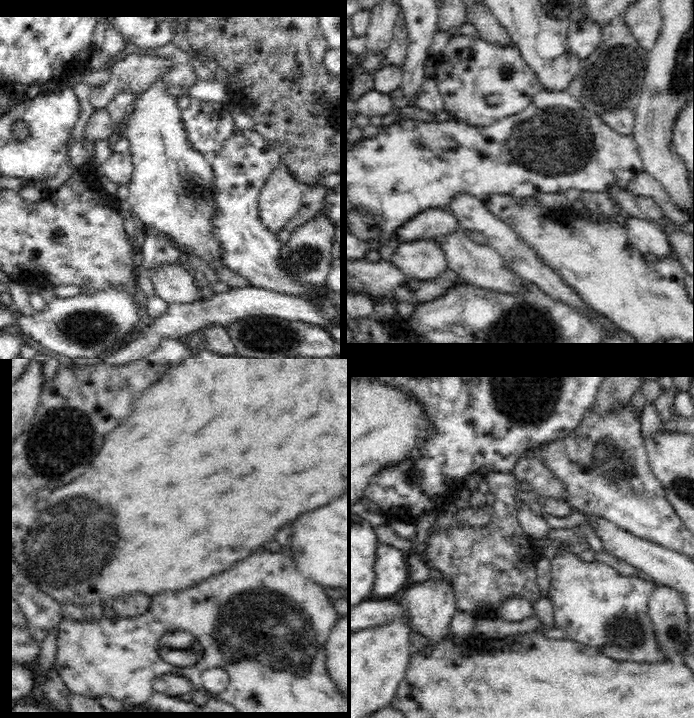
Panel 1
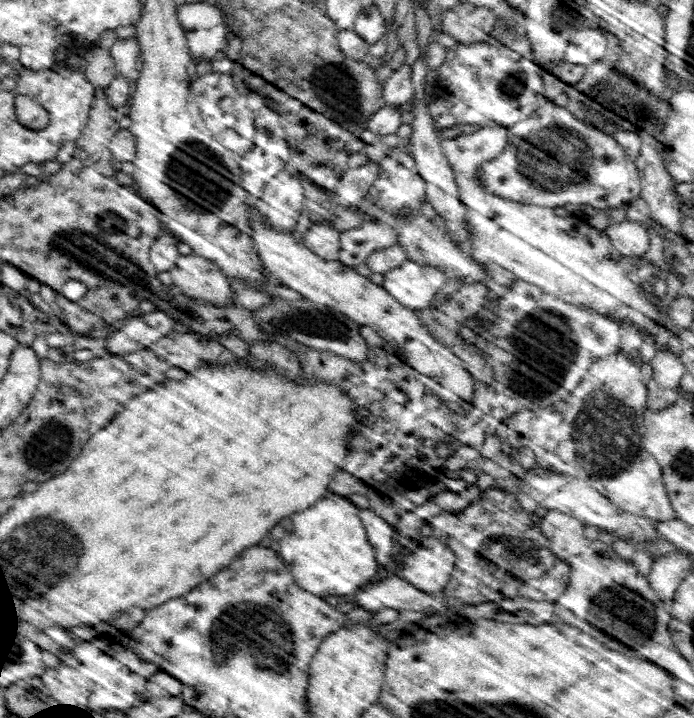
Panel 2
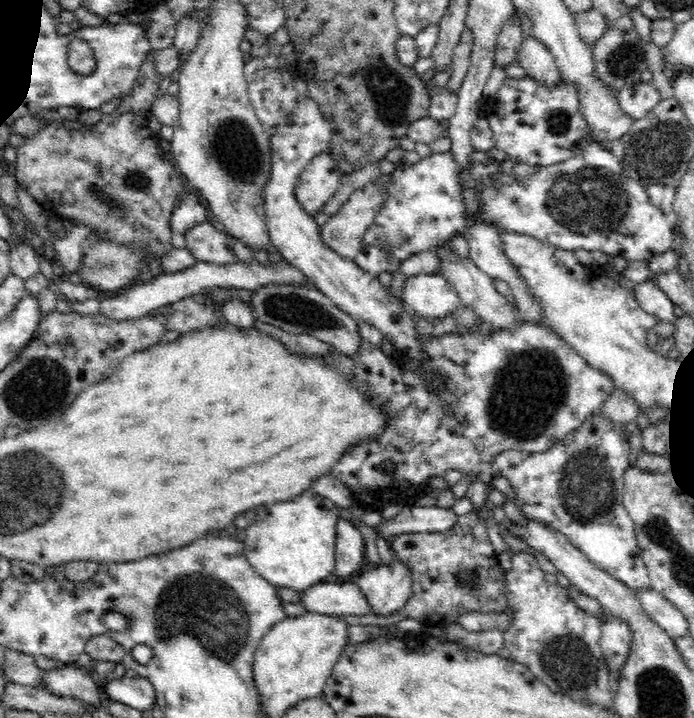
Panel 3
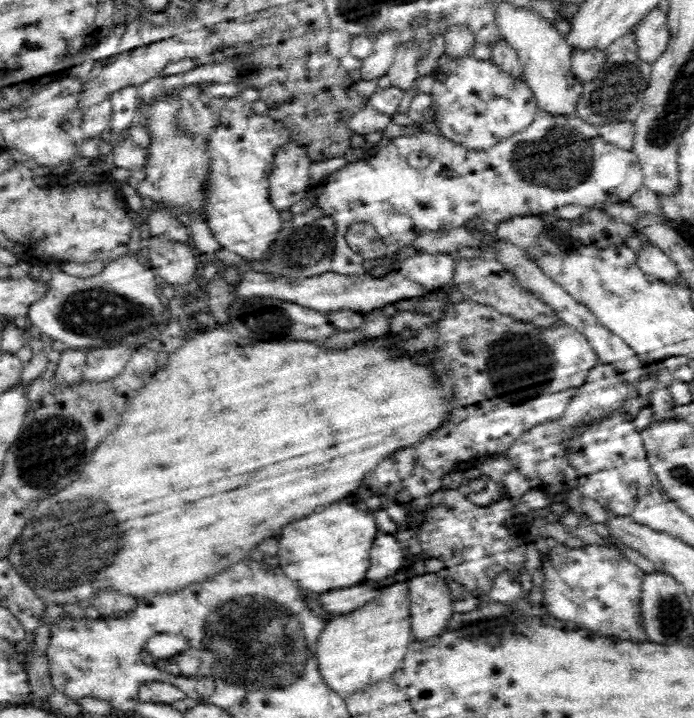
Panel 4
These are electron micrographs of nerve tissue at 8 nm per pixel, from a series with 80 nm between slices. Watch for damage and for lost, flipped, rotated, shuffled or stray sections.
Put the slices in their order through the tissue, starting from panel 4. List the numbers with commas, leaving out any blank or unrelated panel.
4, 1, 3, 2

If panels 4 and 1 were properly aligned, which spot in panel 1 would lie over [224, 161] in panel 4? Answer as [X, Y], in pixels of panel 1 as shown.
[216, 177]

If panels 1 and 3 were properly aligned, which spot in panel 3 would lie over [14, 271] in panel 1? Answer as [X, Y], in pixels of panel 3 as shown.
[47, 196]

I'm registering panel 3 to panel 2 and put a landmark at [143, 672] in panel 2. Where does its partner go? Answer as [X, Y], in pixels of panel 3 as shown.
[88, 628]

